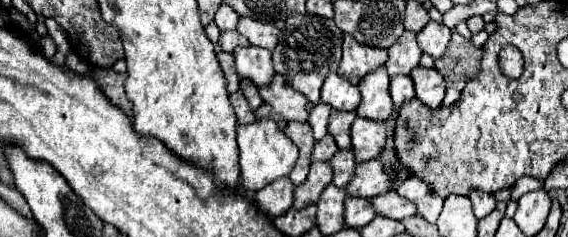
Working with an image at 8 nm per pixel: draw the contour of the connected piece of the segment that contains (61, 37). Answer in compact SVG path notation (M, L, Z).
M47 18L45 20L45 25L48 30L48 34L52 37L57 46L57 52L52 57L51 61L59 66L63 66L65 65L67 53L72 50L71 43L65 31L54 19Z

